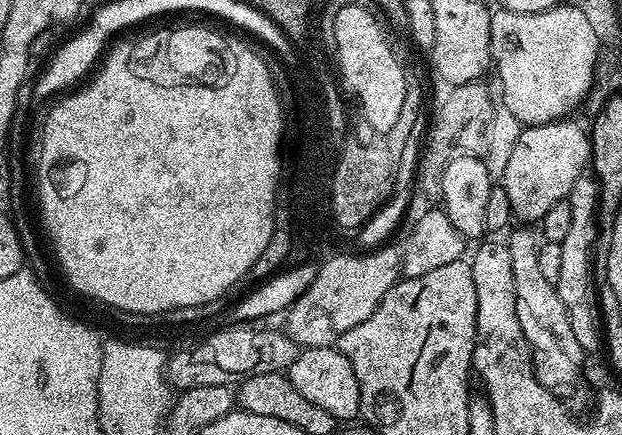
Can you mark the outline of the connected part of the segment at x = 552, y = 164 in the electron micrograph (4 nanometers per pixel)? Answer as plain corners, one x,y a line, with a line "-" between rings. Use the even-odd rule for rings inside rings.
565,117
553,121
553,123
538,124
536,126
525,126
514,141
514,149
511,150
510,161
502,169
502,185
506,189
506,197
510,197
512,214
521,224
536,225
558,201
568,198
570,189
574,189
574,181
578,181
580,175
585,174
592,158
592,144
589,132
579,123
576,117

